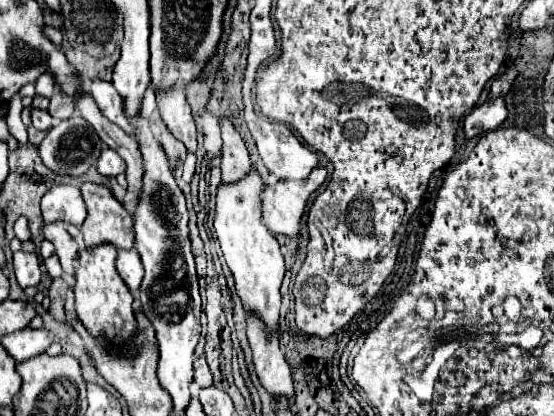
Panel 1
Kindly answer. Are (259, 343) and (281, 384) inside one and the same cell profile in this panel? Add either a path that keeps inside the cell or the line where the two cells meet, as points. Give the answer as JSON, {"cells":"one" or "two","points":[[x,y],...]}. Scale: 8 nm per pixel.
{"cells":"one","points":[[274,362]]}

